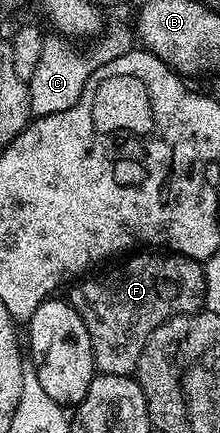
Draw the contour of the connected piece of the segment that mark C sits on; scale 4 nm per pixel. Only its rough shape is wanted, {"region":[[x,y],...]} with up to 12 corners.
{"region":[[110,25],[95,55],[46,37],[27,81],[34,117],[70,109],[99,65],[134,51],[134,31]]}

